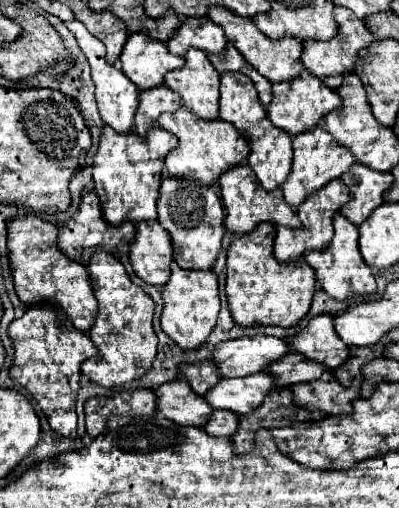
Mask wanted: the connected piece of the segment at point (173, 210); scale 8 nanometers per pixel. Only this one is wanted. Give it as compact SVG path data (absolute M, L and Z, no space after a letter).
M162 180L158 200L158 222L168 230L174 244L174 260L188 270L210 270L220 252L220 242L226 232L224 208L220 196L212 188L194 188L186 180Z

